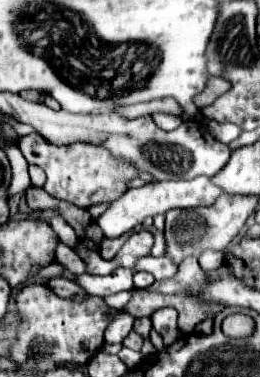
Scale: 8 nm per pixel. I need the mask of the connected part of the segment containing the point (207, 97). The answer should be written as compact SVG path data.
M216 78L216 80L208 82L206 90L204 90L204 92L200 92L200 94L194 98L194 102L196 102L196 106L202 110L202 108L206 108L208 104L212 104L218 96L222 96L228 88L230 88L230 86L228 86L228 82L226 82L226 80Z

